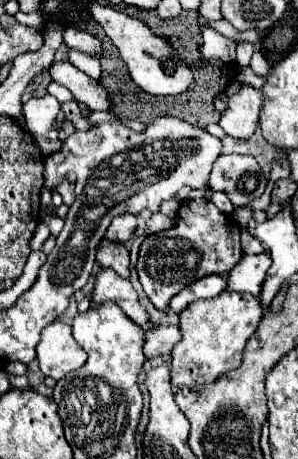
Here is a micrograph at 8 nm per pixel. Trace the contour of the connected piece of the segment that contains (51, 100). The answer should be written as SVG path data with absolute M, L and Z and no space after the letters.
M53 95L43 97L31 97L27 103L23 103L23 123L27 131L33 133L33 137L41 137L47 141L55 141L55 117L61 111L61 103Z

